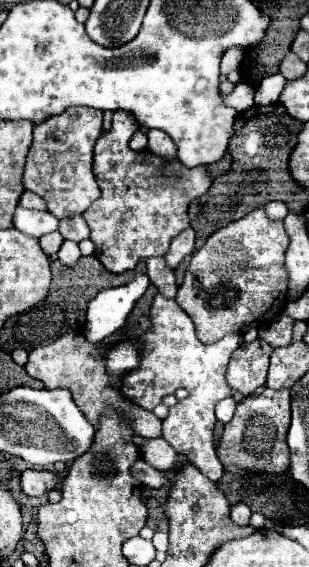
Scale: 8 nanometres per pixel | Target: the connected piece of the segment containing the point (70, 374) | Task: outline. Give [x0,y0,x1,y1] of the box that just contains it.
[28,331,120,425]

